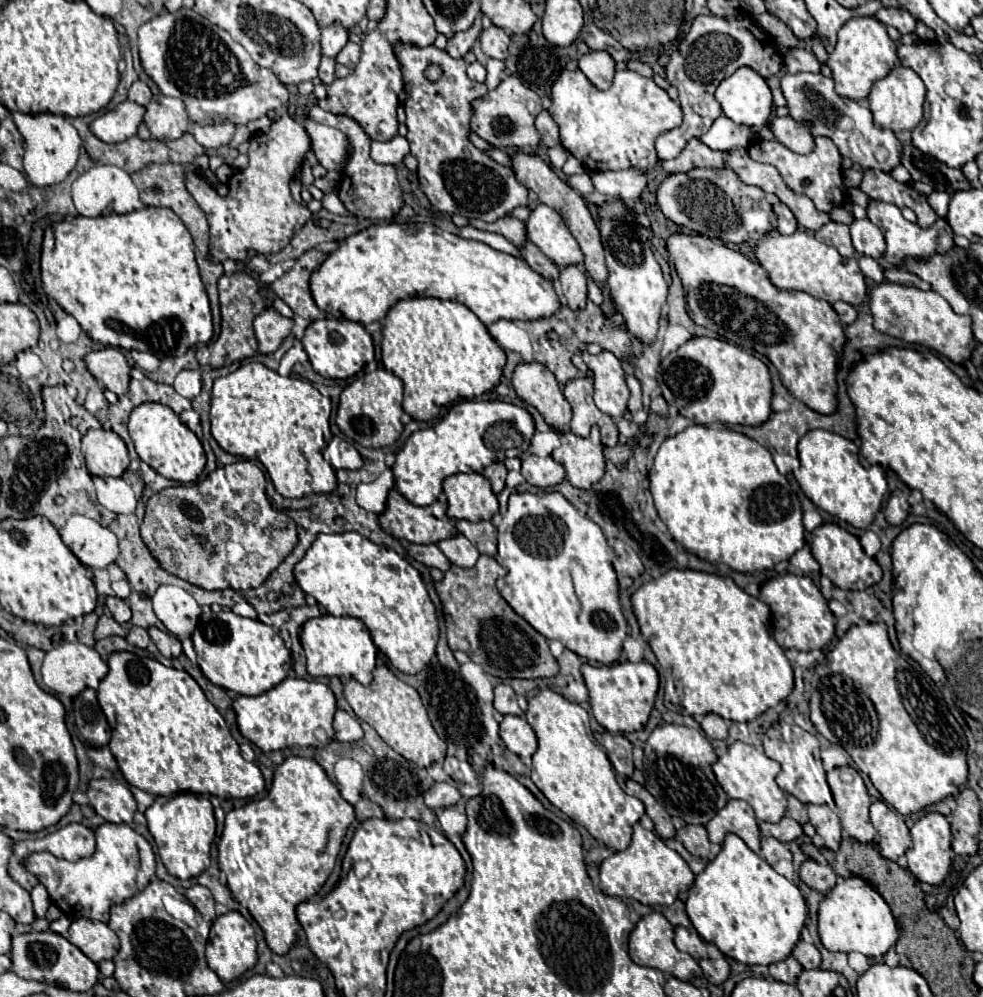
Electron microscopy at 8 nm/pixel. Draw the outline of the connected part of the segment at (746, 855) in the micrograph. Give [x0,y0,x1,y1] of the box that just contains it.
[686,833,808,965]

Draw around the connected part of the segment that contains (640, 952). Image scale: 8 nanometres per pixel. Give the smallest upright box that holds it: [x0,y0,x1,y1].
[630,913,702,981]

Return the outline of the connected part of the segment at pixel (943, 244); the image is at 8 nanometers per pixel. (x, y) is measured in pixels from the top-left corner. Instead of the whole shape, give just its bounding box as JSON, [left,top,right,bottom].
[866,201,956,267]

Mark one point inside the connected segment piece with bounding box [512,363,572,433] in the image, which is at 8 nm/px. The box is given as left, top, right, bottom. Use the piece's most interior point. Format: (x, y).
(533, 383)

